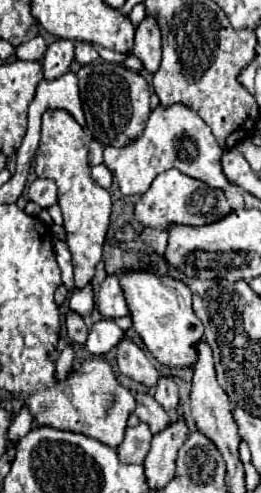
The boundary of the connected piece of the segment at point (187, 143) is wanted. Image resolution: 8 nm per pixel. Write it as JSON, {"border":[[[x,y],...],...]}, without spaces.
{"border":[[[159,104],[151,112],[145,130],[135,140],[131,140],[131,144],[125,144],[123,148],[107,146],[103,150],[103,164],[117,178],[123,194],[145,194],[155,176],[163,174],[169,168],[177,168],[179,172],[197,178],[213,188],[225,188],[229,186],[229,180],[221,170],[221,154],[223,148],[219,148],[215,136],[211,134],[211,128],[197,112],[191,112],[191,108],[185,104],[171,104],[167,108]]]}

